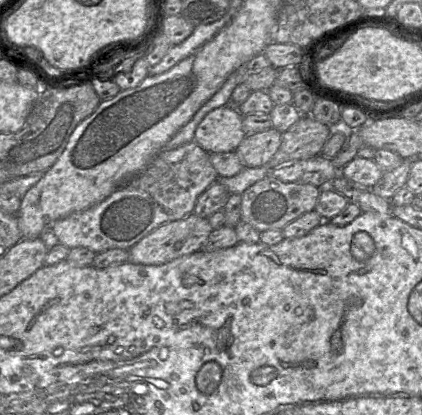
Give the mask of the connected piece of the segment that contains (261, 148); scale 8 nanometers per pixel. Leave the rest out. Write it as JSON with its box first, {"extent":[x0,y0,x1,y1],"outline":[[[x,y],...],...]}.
{"extent":[236,128,282,168],"outline":[[[275,128],[247,135],[236,148],[244,167],[255,168],[266,165],[278,151],[282,133]]]}

